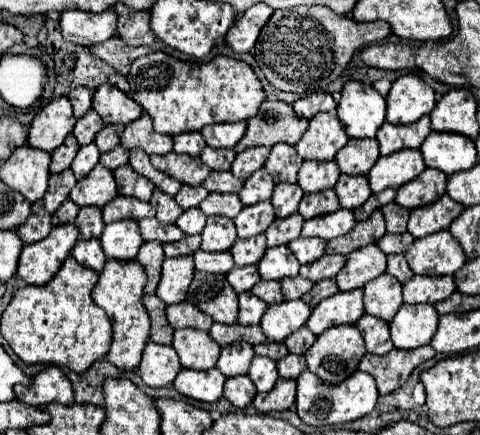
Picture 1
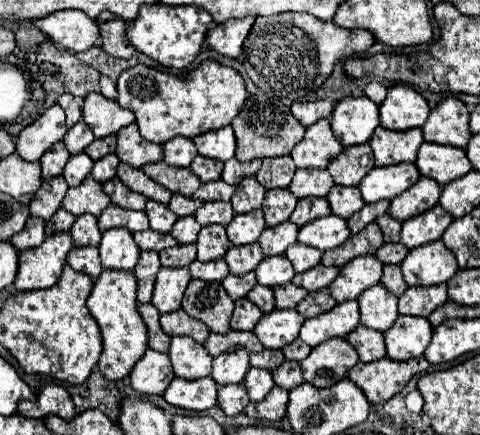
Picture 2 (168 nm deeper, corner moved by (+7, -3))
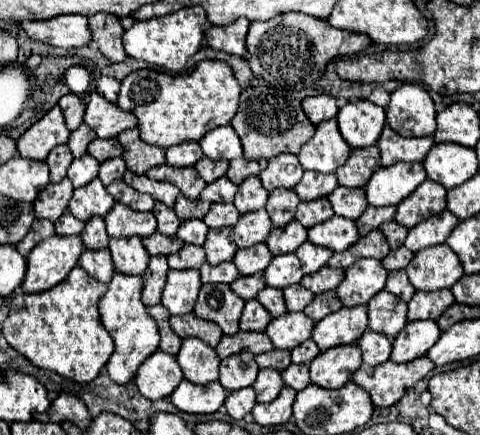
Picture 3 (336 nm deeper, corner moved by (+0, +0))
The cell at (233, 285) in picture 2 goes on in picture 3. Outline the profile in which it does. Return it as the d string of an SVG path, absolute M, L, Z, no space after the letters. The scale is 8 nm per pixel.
M256 273L256 275L248 275L248 277L238 277L230 287L244 301L248 301L248 299L254 299L258 295L258 291L266 287L266 283L264 283L264 275L262 273Z

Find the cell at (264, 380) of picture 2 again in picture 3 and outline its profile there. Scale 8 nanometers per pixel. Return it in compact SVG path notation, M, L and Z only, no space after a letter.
M260 369L258 379L254 383L254 391L258 397L258 403L270 403L278 397L278 393L282 391L284 381L280 377L280 371L276 369Z

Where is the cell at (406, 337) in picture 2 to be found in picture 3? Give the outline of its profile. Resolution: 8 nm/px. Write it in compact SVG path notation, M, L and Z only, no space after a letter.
M410 321L394 339L390 361L408 363L424 357L426 351L440 339L440 327L436 321Z

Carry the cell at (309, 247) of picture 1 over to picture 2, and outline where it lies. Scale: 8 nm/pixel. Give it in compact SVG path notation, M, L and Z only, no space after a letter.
M297 242L297 244L289 246L289 250L285 250L285 256L295 266L295 272L305 272L305 270L309 270L309 268L313 268L313 266L317 266L321 262L323 252Z

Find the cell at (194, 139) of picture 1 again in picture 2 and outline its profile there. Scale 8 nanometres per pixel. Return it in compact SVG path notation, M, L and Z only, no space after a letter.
M173 138L163 144L165 162L171 166L189 166L191 160L197 156L195 144L191 138Z

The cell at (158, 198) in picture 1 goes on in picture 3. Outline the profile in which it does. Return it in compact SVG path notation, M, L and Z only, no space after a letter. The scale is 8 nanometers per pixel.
M156 201L152 213L158 219L158 233L162 233L162 235L176 235L176 231L178 231L178 227L180 227L182 221L174 213L174 209L164 207L164 203Z

